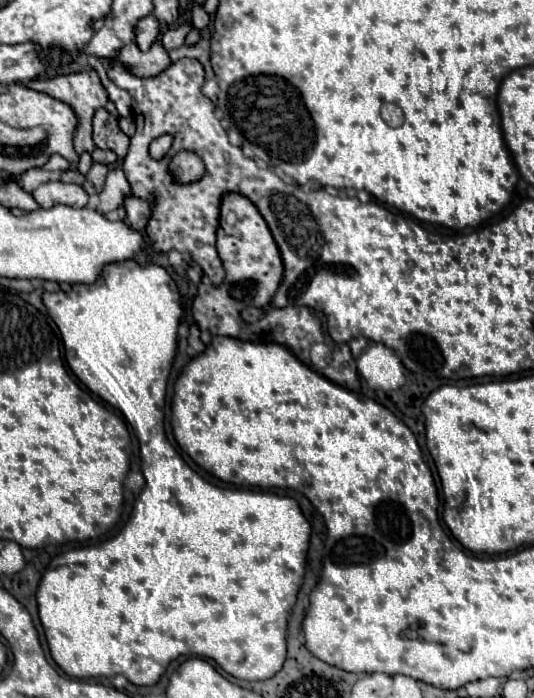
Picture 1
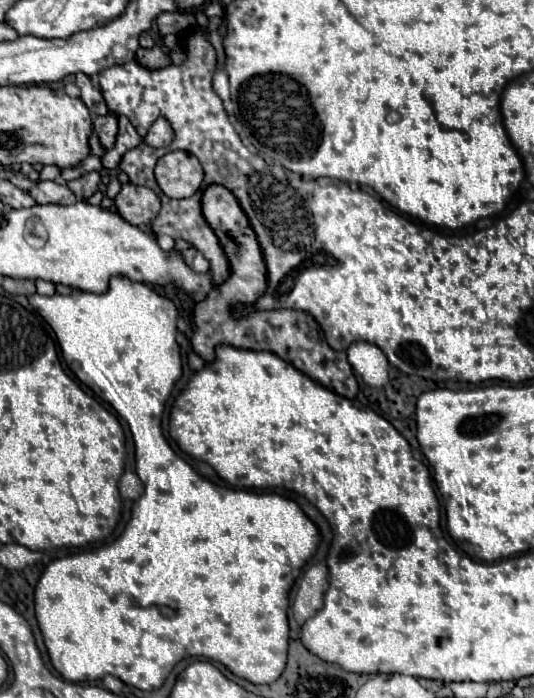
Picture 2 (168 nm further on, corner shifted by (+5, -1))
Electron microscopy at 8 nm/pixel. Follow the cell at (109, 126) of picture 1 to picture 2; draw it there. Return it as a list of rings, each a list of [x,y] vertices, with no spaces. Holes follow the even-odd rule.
[[[105,114],[105,116],[97,116],[95,122],[95,132],[99,134],[101,144],[109,150],[115,144],[115,136],[117,136],[117,118],[113,114]]]

